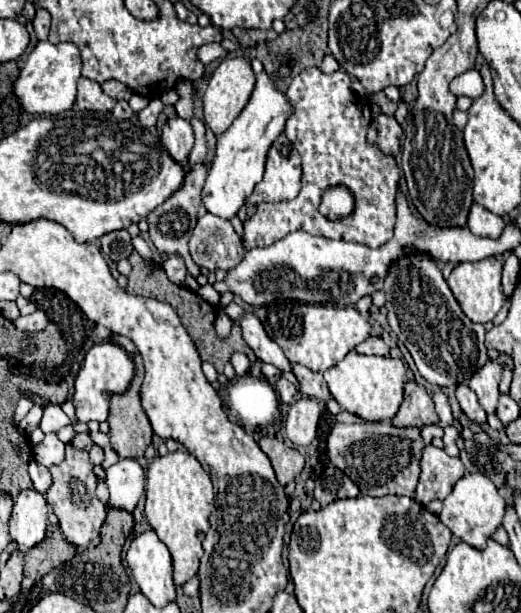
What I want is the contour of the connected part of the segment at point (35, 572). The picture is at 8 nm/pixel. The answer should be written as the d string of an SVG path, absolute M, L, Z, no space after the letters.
M50 524L48 534L44 538L44 544L38 544L36 548L26 550L24 558L24 576L32 580L40 580L60 564L72 560L74 546L68 544L62 536L62 532Z

